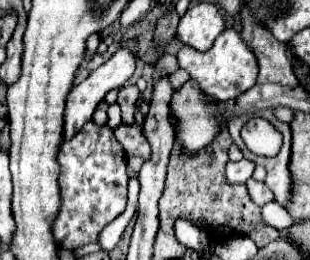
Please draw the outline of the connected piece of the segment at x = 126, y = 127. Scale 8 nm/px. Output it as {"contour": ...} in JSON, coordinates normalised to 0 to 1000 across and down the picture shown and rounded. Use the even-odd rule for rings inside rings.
{"contour":[[[390,473],[365,496],[365,519],[371,535],[397,558],[403,588],[416,604],[461,604],[461,612],[481,612],[487,596],[487,573],[481,573],[481,550],[461,519],[461,496],[448,481],[416,481],[416,473]]]}

